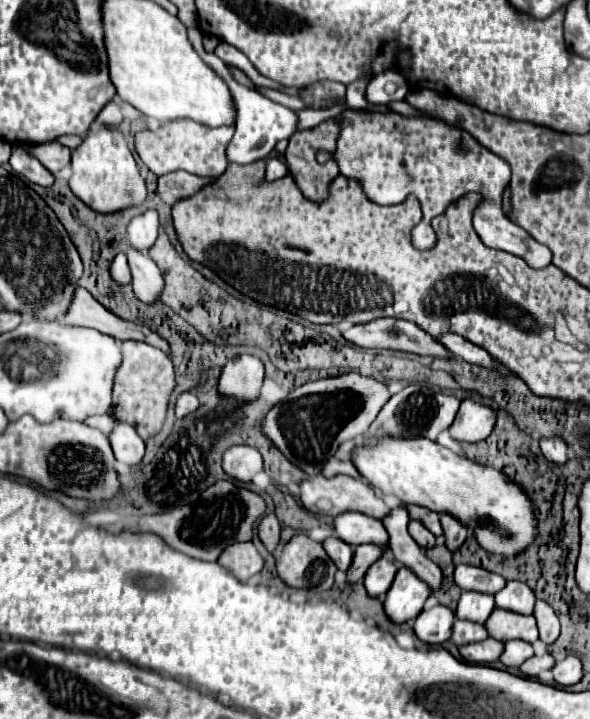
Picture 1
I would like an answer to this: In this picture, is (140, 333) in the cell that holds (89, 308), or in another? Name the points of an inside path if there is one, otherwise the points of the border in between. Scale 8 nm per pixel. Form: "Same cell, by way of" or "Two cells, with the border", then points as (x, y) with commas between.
Same cell, by way of (114, 327)

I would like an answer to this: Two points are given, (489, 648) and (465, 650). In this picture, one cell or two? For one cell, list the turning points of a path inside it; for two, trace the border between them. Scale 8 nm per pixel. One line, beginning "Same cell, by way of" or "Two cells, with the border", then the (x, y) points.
Same cell, by way of (474, 653)

